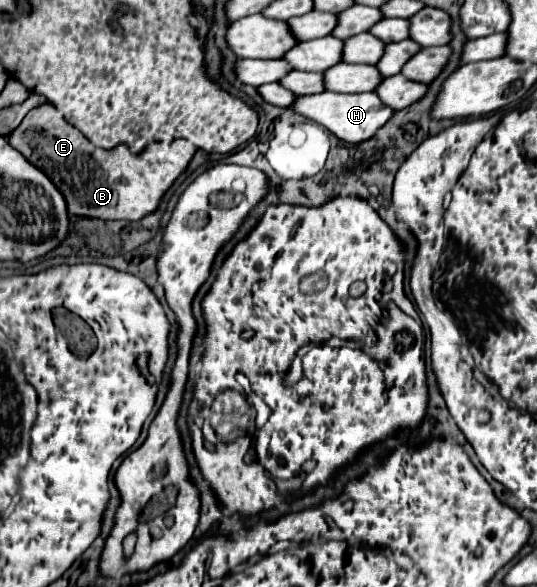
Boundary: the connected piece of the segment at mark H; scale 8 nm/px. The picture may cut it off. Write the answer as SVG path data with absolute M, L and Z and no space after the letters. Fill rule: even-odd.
M320 92L320 94L312 94L312 96L300 96L290 108L300 112L306 118L318 122L320 126L328 128L334 136L338 136L340 140L350 142L350 144L370 140L376 134L376 130L380 130L396 114L396 110L382 104L382 100L374 92L364 92L364 94Z

